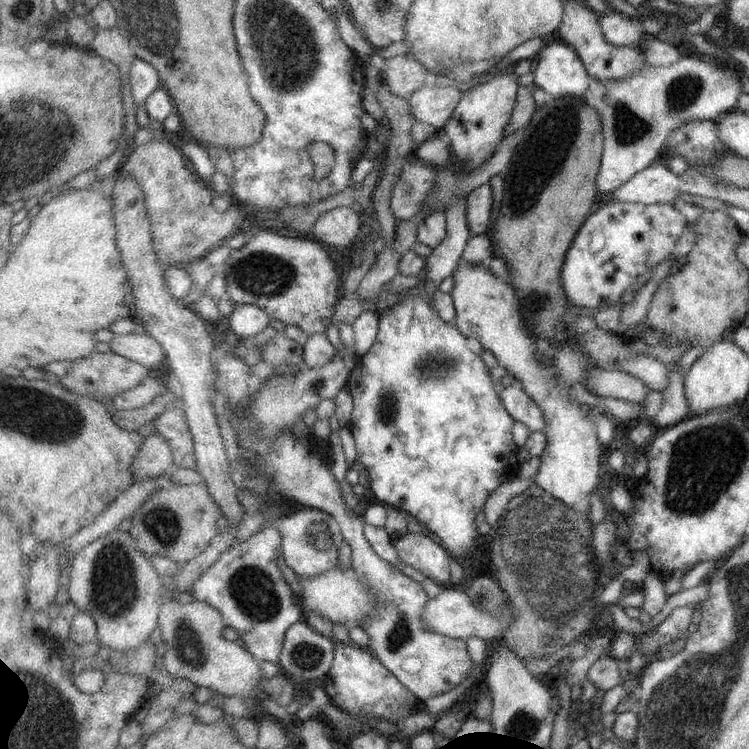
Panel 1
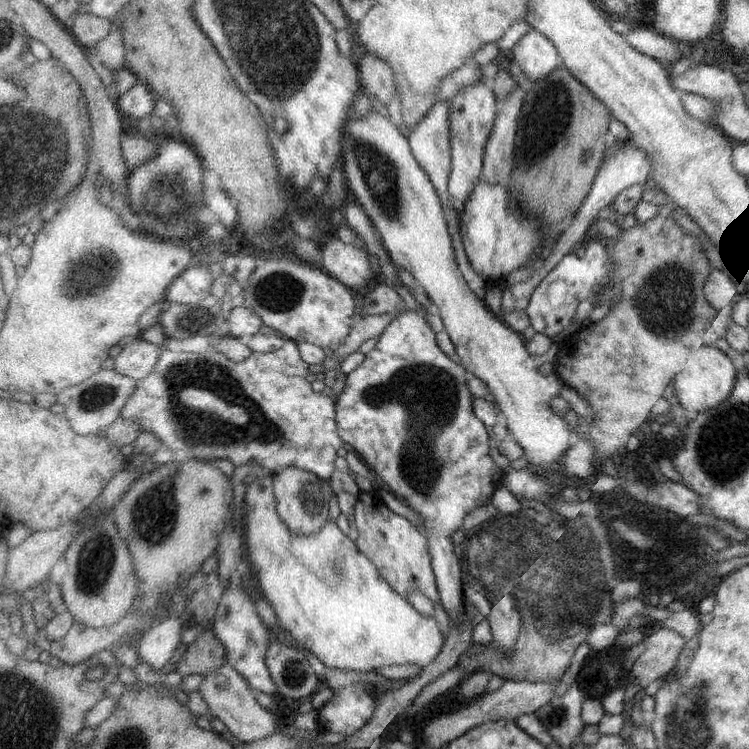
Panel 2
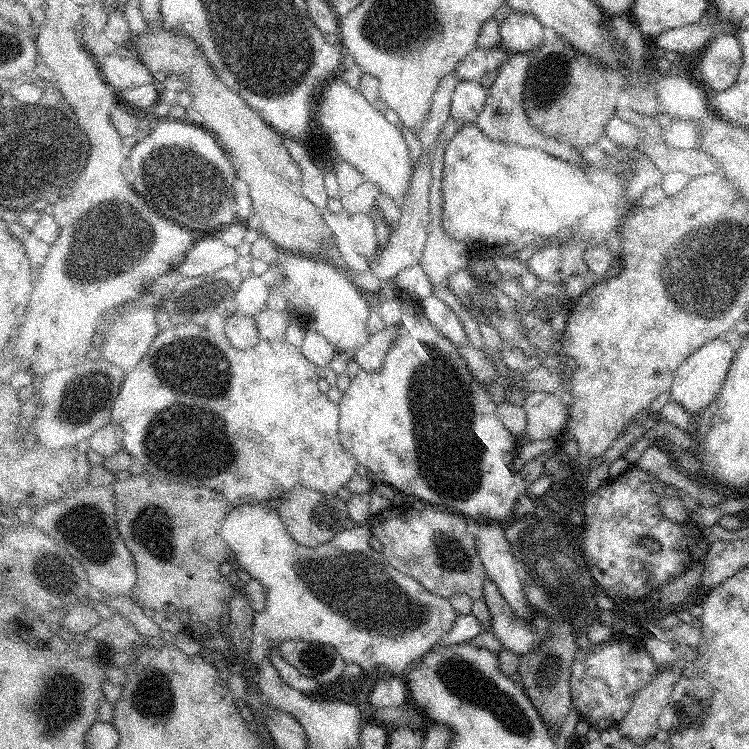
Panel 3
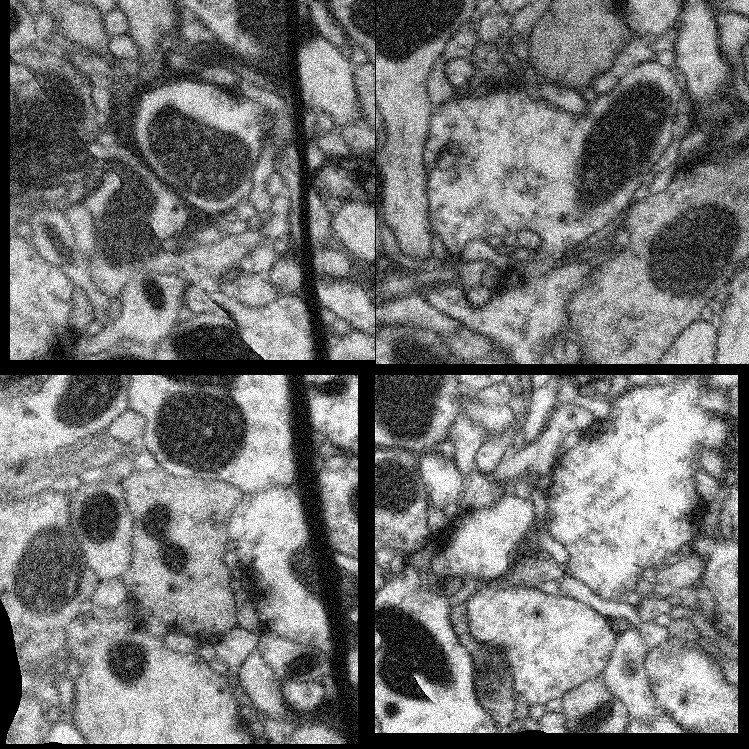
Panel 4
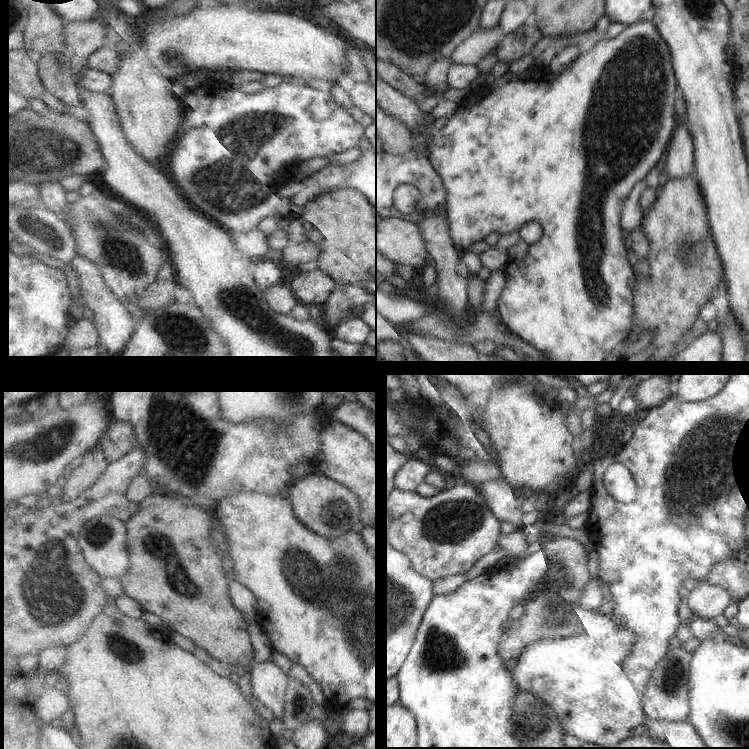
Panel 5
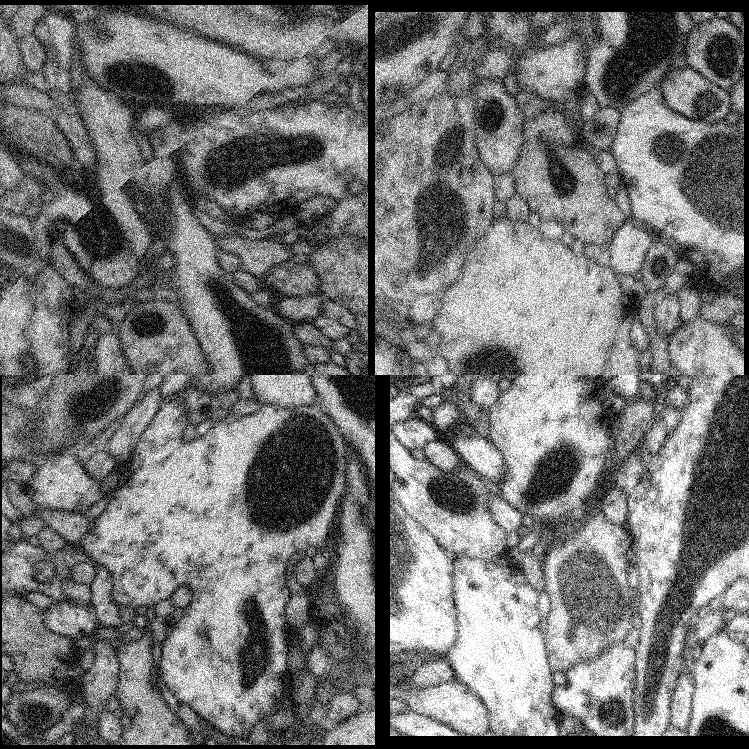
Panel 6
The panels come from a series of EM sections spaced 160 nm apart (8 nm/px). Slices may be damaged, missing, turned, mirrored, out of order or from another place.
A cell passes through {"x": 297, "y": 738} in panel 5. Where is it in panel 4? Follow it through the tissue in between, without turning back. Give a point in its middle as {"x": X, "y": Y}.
{"x": 305, "y": 697}

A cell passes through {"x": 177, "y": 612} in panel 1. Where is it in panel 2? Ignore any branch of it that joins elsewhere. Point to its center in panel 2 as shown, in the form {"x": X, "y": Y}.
{"x": 232, "y": 699}

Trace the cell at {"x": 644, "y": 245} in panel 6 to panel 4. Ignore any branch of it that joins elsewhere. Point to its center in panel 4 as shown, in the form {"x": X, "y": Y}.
{"x": 261, "y": 683}

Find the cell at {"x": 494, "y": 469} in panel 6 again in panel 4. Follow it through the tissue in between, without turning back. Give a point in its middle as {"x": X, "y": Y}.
{"x": 445, "y": 482}

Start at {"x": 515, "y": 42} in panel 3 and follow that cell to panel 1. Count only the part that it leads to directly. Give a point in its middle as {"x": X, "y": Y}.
{"x": 558, "y": 68}

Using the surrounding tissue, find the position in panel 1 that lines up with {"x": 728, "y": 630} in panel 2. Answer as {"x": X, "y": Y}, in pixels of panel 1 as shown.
{"x": 715, "y": 628}

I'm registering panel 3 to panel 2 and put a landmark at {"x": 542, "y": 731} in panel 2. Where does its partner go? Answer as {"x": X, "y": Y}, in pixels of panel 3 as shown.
{"x": 557, "y": 737}

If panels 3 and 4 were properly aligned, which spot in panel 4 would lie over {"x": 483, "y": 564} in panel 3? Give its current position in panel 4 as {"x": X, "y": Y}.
{"x": 431, "y": 523}

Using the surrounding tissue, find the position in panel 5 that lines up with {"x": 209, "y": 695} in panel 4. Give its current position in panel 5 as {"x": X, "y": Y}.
{"x": 232, "y": 720}

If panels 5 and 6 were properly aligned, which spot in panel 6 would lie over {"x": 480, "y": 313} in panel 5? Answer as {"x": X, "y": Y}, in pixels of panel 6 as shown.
{"x": 134, "y": 679}

